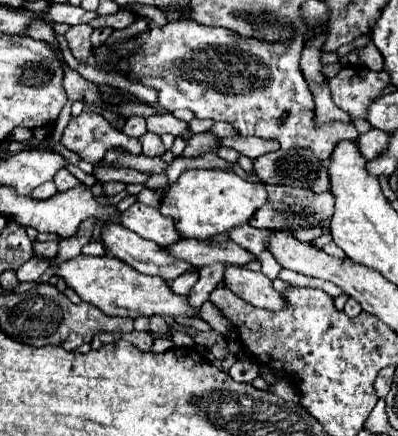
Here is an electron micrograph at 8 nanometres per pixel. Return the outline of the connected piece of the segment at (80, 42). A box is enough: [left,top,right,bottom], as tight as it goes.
[66,24,92,62]

